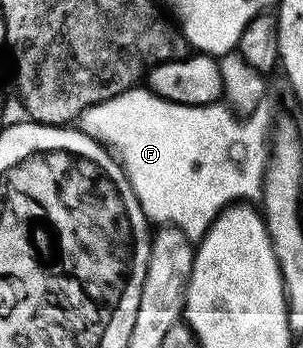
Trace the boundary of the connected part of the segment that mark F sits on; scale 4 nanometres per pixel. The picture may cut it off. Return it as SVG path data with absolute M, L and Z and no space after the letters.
M131 89L108 101L92 105L78 116L76 123L87 135L108 145L130 178L142 211L151 224L175 227L182 230L191 241L197 241L206 234L214 218L225 207L254 201L261 196L270 158L268 144L272 138L272 118L268 106L261 105L245 117L239 117L221 102L208 103L205 107L189 107L161 99L149 89L138 90Z

